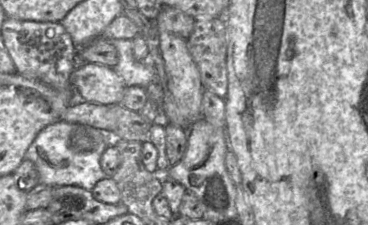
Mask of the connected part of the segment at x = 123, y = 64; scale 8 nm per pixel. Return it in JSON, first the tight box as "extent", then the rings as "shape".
{"extent":[109,39,156,88],"shape":[[[113,39],[109,40],[118,52],[118,62],[113,67],[115,72],[128,86],[140,86],[147,88],[151,81],[156,79],[156,72],[151,58],[137,61],[133,56],[133,40]]]}

